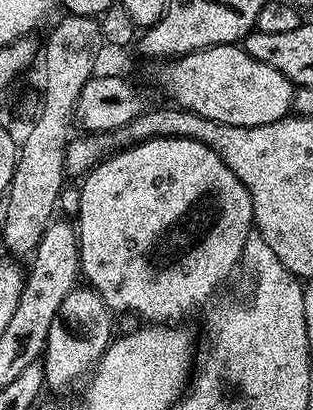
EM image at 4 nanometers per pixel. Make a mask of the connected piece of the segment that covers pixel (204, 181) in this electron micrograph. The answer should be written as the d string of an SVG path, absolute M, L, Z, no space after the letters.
M154 137L150 141L141 141L138 145L131 145L113 155L107 156L95 168L81 178L82 194L78 197L78 246L80 247L80 259L82 267L81 276L85 284L95 289L104 299L104 303L110 308L111 314L135 313L146 323L182 323L189 313L194 313L226 280L230 272L239 268L244 243L250 238L254 223L254 212L252 211L252 199L240 183L240 179L226 166L224 159L212 151L204 143L187 137Z

